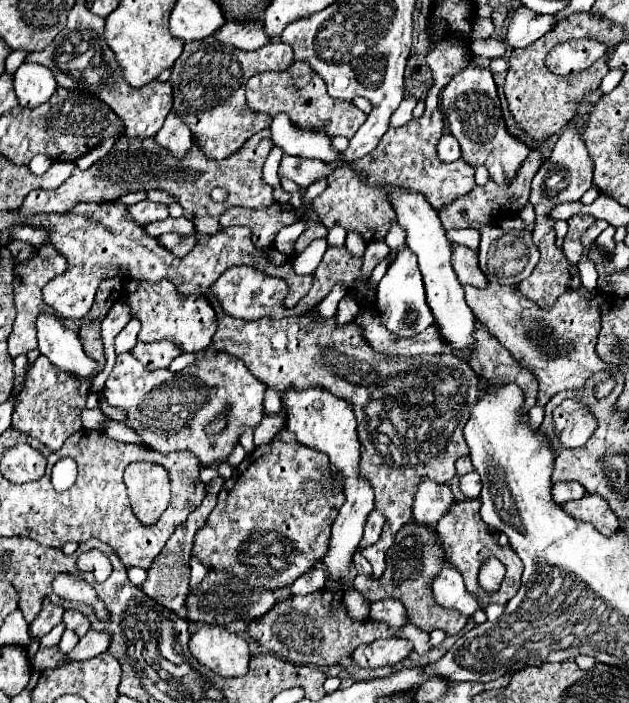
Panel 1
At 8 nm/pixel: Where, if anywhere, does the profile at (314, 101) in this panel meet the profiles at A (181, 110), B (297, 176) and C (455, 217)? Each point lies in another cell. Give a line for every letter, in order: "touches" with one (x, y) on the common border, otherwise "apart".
A: touches (252, 76)
B: apart
C: apart

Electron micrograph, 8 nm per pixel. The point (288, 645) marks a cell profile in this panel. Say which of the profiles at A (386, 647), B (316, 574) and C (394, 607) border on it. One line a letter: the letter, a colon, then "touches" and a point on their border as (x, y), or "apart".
A: touches (384, 637)
B: touches (307, 593)
C: touches (388, 627)

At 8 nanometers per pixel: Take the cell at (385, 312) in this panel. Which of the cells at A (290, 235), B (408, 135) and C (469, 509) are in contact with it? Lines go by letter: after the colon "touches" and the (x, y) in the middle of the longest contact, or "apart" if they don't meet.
A: apart
B: touches (389, 230)
C: apart

